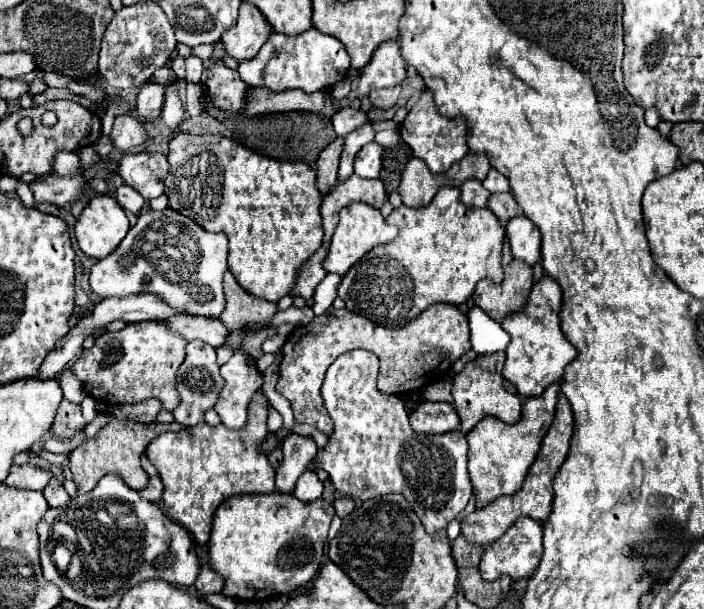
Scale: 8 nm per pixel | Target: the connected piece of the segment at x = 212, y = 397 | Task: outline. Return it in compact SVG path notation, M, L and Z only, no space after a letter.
M190 341L186 347L186 359L178 369L178 393L180 393L180 405L172 411L174 421L178 421L182 427L194 427L198 423L204 423L204 413L214 407L218 393L224 385L224 379L218 371L216 363L216 349L206 345L204 341Z

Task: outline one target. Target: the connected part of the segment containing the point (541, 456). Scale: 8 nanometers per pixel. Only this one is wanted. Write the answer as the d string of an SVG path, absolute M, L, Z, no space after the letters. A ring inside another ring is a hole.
M560 393L554 423L550 425L550 429L548 429L548 433L542 441L542 447L538 451L536 461L528 469L528 475L524 479L524 485L520 489L520 493L514 493L514 495L508 495L508 497L498 497L492 503L488 503L486 507L476 509L474 513L466 515L464 521L462 521L462 535L466 537L466 541L478 543L478 545L488 545L492 541L498 541L498 537L502 537L502 533L506 533L506 529L510 529L510 523L514 523L520 515L528 515L528 517L538 519L538 521L548 519L550 507L552 507L552 479L554 479L554 475L558 473L558 469L562 467L562 463L568 455L572 429L574 429L572 407L570 407L568 399ZM500 499L506 499L506 501L500 503Z

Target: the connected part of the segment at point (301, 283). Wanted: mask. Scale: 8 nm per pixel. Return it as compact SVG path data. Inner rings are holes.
M320 247L320 249L300 267L296 285L294 285L294 289L290 291L290 295L300 295L300 297L304 297L304 299L310 299L310 297L314 295L316 285L322 281L322 277L326 277L326 271L322 269L322 261L324 261L326 253L328 253L328 249L326 249L326 247Z

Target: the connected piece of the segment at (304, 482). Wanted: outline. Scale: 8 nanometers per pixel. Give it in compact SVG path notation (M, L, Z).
M306 471L296 481L294 497L298 497L300 501L316 501L322 497L322 491L324 491L324 485L318 479L318 475L314 471Z

